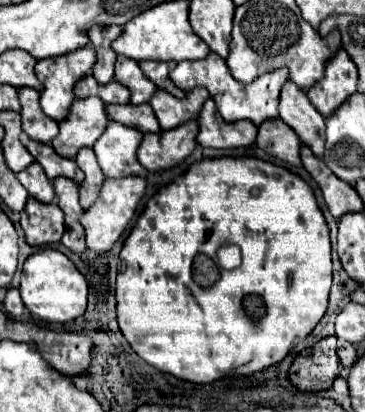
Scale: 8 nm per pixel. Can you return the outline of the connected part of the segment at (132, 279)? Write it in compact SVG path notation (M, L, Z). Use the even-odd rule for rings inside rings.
M223 156L223 158L207 158L199 160L189 166L189 170L169 182L167 186L159 188L153 198L149 198L143 214L139 216L137 224L133 226L131 234L125 238L123 248L121 248L121 260L125 268L117 274L117 320L123 336L129 340L131 348L151 366L169 372L181 380L189 382L213 382L219 380L231 372L237 374L251 374L263 368L269 368L277 362L281 362L287 352L295 346L297 340L303 340L311 334L311 330L317 326L317 322L323 318L327 310L327 300L329 300L329 288L331 288L331 240L329 240L329 226L327 220L315 200L315 194L311 186L297 176L295 172L277 166L273 162L261 160L261 158L233 158L233 156ZM223 244L235 244L243 252L243 264L237 270L223 270L217 264L217 248ZM205 272L205 284L197 280ZM257 306L263 310L261 316L255 316L251 310L257 310Z

